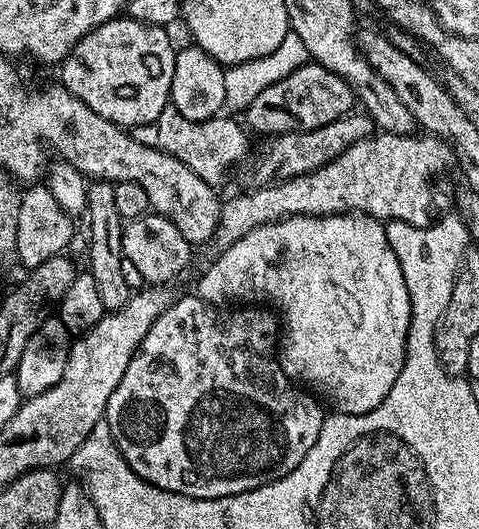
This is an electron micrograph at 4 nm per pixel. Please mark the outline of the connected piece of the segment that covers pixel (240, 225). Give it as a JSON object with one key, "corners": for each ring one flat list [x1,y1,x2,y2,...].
{"corners":[[381,132,356,142,315,172,260,185,259,190,250,194,235,195,221,207,216,245,227,247,255,228,296,214,320,216,356,212,378,220,432,226,455,202,449,195,453,190,449,183,449,165,454,165,455,155,441,138,426,133,417,137]]}

